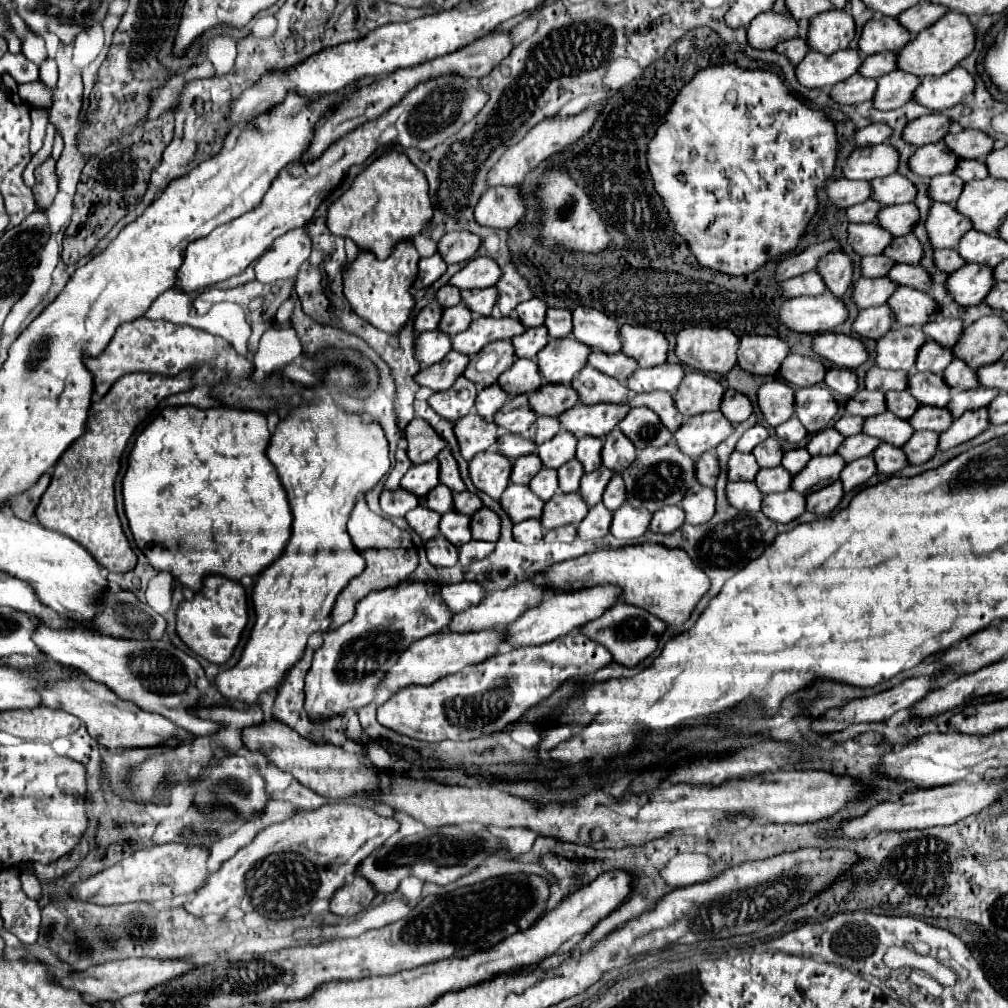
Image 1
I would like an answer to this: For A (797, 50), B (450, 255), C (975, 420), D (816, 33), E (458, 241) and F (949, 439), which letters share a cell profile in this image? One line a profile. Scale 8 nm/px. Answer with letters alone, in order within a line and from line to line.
A
B E
C F
D

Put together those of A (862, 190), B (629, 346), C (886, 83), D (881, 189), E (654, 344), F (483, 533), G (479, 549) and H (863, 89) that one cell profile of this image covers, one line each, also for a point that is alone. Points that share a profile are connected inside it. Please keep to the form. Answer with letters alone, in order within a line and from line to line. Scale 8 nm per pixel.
A
B E
C
D
F
G
H

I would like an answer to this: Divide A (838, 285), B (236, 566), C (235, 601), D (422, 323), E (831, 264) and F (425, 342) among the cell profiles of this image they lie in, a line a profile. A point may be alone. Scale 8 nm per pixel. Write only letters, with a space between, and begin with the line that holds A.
A E
B
C
D
F

